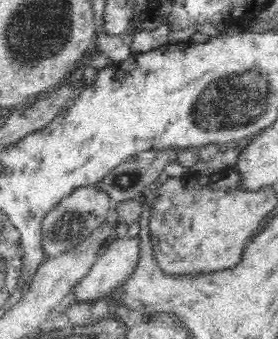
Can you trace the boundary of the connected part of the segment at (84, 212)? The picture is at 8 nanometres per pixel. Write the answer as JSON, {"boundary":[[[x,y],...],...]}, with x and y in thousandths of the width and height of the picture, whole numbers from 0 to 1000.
{"boundary":[[[320,546],[291,549],[263,560],[248,578],[223,584],[173,628],[162,628],[147,652],[147,687],[165,761],[201,758],[219,743],[241,743],[241,732],[248,732],[248,720],[176,708],[176,684],[191,678],[191,661],[227,649],[234,637],[277,637],[291,649],[291,673],[299,673],[291,708],[313,708],[342,673],[381,658],[396,590],[396,578],[371,560],[349,560]]]}

